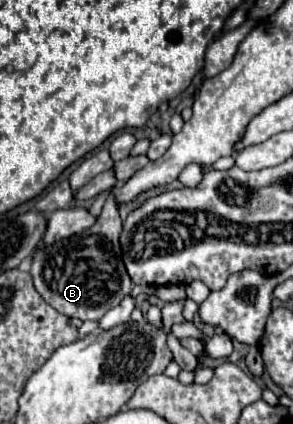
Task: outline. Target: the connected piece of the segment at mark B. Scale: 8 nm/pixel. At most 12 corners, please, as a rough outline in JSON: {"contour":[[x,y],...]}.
{"contour":[[110,193],[84,233],[38,247],[30,275],[62,315],[102,319],[132,289]]}

